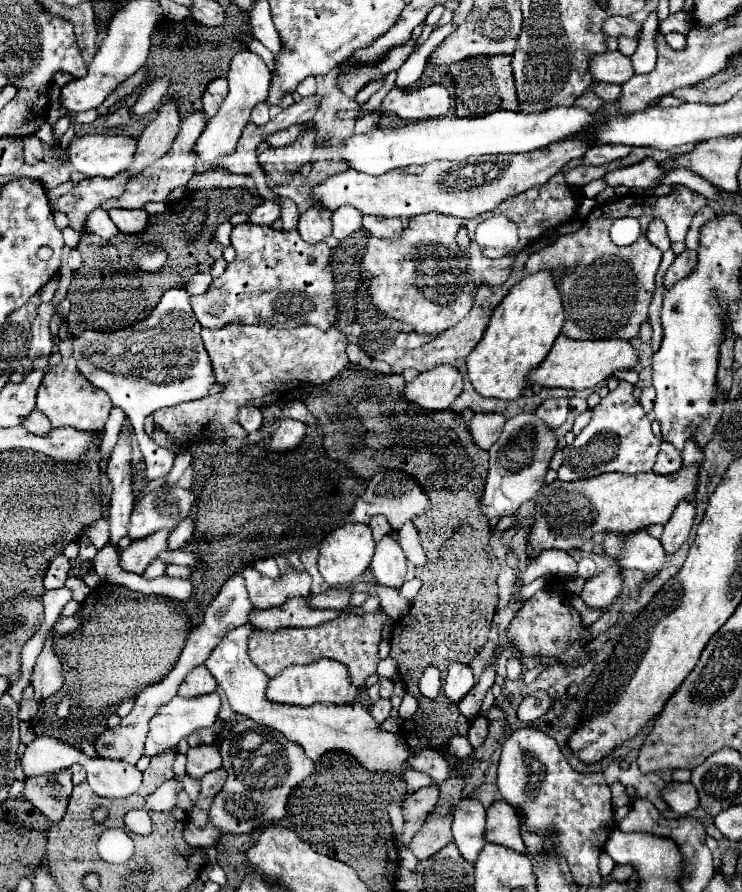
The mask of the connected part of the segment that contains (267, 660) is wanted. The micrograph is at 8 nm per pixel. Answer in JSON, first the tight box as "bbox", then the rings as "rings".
{"bbox":[248,612,388,688],"rings":[[[384,612],[362,616],[346,614],[312,628],[280,628],[278,633],[254,633],[249,639],[248,656],[270,678],[290,664],[310,664],[320,658],[332,658],[348,668],[348,674],[354,678],[354,686],[364,688],[366,678],[376,674],[376,666],[380,662],[378,644],[382,640],[380,632],[384,622],[388,622]]]}

